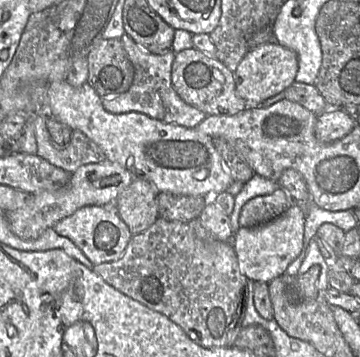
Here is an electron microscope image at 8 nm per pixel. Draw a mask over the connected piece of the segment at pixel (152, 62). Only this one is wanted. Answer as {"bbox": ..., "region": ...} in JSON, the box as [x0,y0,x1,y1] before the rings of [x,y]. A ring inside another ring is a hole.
{"bbox":[102,34,207,128],"region":[[[126,34],[120,40],[134,66],[135,74],[133,83],[126,92],[103,98],[102,105],[107,112],[113,114],[138,112],[165,123],[187,128],[195,128],[207,117],[204,112],[184,102],[172,86],[171,70],[176,52],[170,49],[164,54],[150,53]]]}

